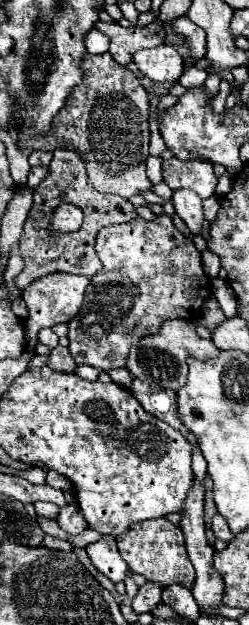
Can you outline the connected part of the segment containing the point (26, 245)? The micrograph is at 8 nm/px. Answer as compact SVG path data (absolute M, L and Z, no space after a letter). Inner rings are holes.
M56 150L54 158L50 162L50 170L46 178L40 182L40 186L34 190L34 204L28 214L28 220L24 224L24 234L20 238L20 252L24 256L24 272L16 276L16 284L20 290L30 284L32 278L50 274L50 272L70 272L70 274L82 274L82 276L94 276L100 272L102 262L98 260L94 252L94 240L96 234L102 226L108 224L124 224L136 220L136 206L128 200L122 200L120 196L102 196L88 180L86 168L76 152L70 150ZM60 204L74 204L84 212L84 222L80 230L60 234L60 232L50 232L50 222L52 214Z

